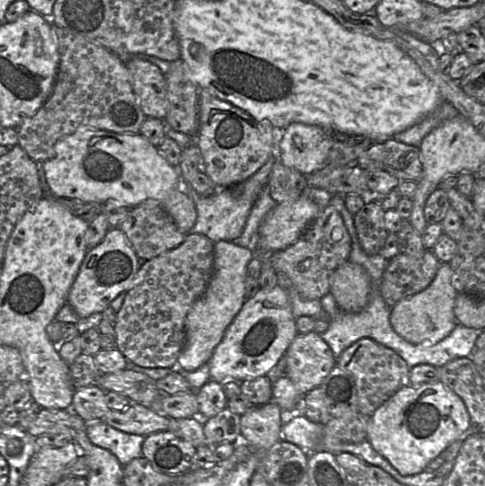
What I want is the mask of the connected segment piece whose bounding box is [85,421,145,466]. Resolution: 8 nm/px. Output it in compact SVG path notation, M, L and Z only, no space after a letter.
M85 421L91 443L112 452L124 466L135 458L143 457L143 435L120 431L102 421Z

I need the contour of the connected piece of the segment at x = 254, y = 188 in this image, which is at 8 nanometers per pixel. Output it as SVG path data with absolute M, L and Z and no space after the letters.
M272 156L255 174L245 181L229 188L218 188L218 191L210 197L199 196L189 188L189 184L180 179L180 184L175 190L188 193L194 201L197 211L196 222L189 233L205 235L214 243L218 241L233 242L239 238L254 202L267 185L274 163L275 158Z

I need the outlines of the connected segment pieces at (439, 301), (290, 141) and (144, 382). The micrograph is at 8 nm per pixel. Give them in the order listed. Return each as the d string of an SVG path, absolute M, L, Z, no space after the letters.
M440 263L432 282L421 292L398 301L390 309L390 325L404 340L412 344L435 344L446 338L456 327L454 305L457 296L451 284L449 263Z
M291 123L282 131L280 161L304 176L326 165L332 134L328 130L303 123Z
M129 369L103 375L99 380L99 386L106 392L123 394L131 403L146 407L160 395L155 380L144 373Z

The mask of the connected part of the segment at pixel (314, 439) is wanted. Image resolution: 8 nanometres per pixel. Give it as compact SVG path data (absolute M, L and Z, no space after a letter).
M299 415L281 428L281 440L292 443L308 453L318 451L323 425L309 421Z

